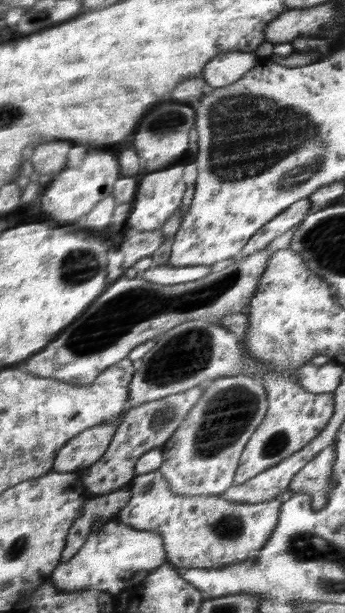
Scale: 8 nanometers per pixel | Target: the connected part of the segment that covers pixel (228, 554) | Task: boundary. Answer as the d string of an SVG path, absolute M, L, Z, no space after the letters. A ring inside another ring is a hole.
M159 469L133 477L132 500L119 517L111 519L145 531L159 531L164 538L165 558L180 568L219 568L231 562L253 562L279 523L281 504L291 498L291 488L267 502L229 502L221 496L205 494L181 496L172 490Z

